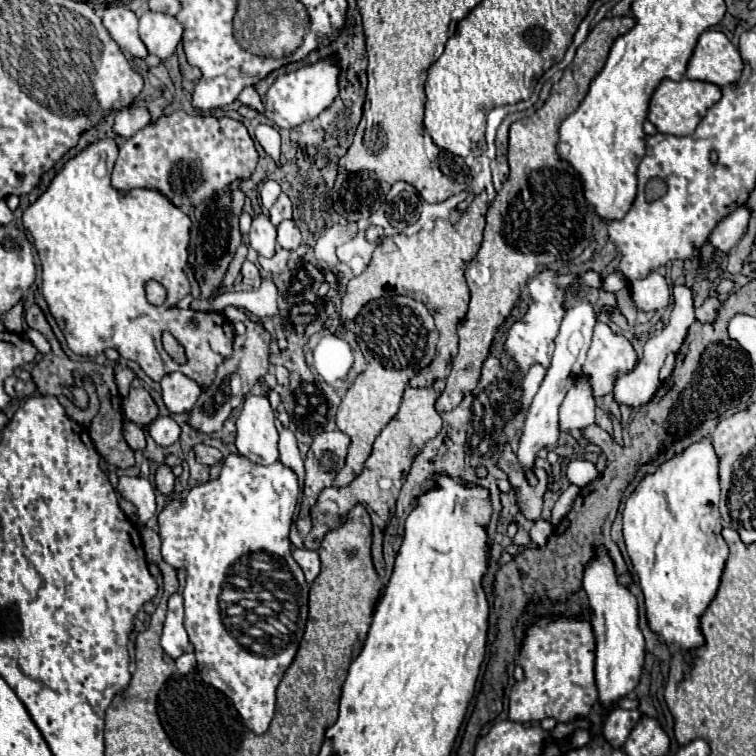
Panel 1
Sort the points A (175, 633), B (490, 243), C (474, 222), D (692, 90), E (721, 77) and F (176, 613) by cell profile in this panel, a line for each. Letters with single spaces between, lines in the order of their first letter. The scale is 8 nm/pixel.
A F
B
C
D
E

